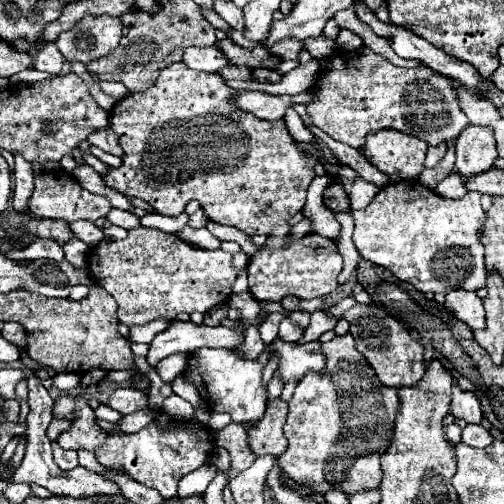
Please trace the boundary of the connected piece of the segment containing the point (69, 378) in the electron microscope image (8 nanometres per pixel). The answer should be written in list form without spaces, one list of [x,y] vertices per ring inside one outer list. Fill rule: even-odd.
[[[76,372],[59,373],[52,378],[54,385],[61,391],[69,391],[79,385],[81,374]]]

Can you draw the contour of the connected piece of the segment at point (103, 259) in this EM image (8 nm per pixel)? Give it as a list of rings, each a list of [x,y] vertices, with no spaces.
[[[134,228],[128,232],[128,238],[110,242],[102,240],[96,244],[88,256],[88,268],[98,286],[102,286],[118,302],[118,320],[126,326],[146,324],[158,318],[174,318],[180,312],[208,312],[210,308],[224,304],[232,294],[232,284],[238,278],[236,268],[232,266],[232,254],[224,250],[206,250],[192,246],[180,240],[174,234],[166,234],[154,228]]]

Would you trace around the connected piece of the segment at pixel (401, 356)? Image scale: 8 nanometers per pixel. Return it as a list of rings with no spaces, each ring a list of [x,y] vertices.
[[[356,304],[352,306],[344,318],[350,322],[350,334],[356,340],[356,350],[364,354],[364,358],[372,364],[382,384],[392,388],[402,386],[416,386],[418,380],[424,376],[424,348],[420,342],[416,342],[408,330],[394,320],[382,306],[378,304]]]

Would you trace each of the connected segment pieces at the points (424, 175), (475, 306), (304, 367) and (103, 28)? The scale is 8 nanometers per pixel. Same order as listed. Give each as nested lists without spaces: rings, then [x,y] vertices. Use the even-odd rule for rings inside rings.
[[[449,141],[447,152],[438,165],[433,168],[424,168],[418,180],[427,188],[434,190],[438,183],[446,178],[454,169],[456,153],[454,144]]]
[[[464,290],[448,292],[444,308],[452,312],[452,316],[466,322],[472,330],[486,328],[484,306],[482,306],[482,300],[474,292],[464,292]]]
[[[274,340],[270,350],[280,354],[280,374],[284,382],[288,380],[300,380],[306,372],[322,372],[324,370],[324,356],[320,352],[320,342],[308,342],[308,344],[290,344],[284,340]]]
[[[84,16],[68,32],[62,32],[56,40],[58,50],[66,60],[88,62],[106,56],[116,48],[122,36],[122,20],[118,16]]]

